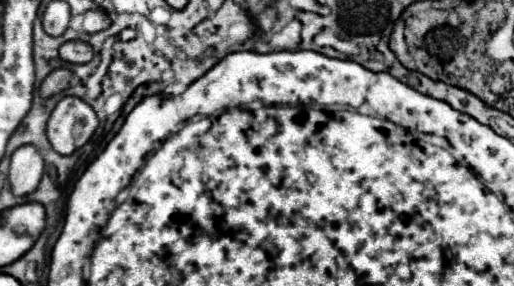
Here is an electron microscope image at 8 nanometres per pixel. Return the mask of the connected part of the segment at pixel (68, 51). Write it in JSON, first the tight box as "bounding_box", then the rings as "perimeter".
{"bounding_box":[58,41,94,65],"perimeter":[[[68,41],[68,43],[64,43],[64,45],[60,47],[58,53],[60,53],[60,59],[62,59],[62,61],[78,63],[78,65],[90,63],[92,57],[94,57],[92,47],[90,47],[88,43],[84,43],[84,41]]]}

